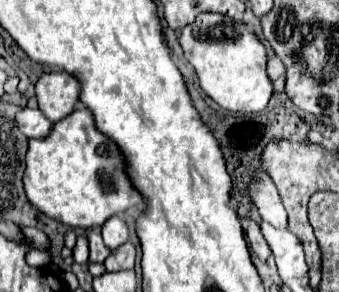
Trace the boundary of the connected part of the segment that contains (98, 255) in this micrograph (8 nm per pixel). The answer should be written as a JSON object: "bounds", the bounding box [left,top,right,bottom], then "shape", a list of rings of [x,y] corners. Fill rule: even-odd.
{"bounds":[88,230,110,262],"shape":[[[98,230],[88,232],[88,244],[90,244],[90,262],[104,262],[106,256],[110,254],[110,248],[106,248]]]}

